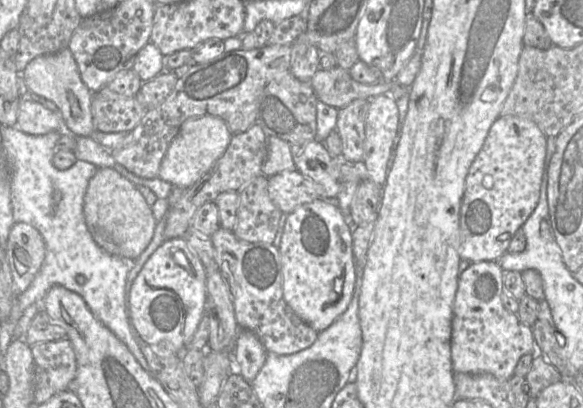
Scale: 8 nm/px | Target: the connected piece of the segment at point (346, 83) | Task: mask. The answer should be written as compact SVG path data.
M334 67L330 70L319 68L310 80L318 100L335 107L343 108L355 99L370 100L395 87L396 81L379 80L374 84L355 81L348 70Z

